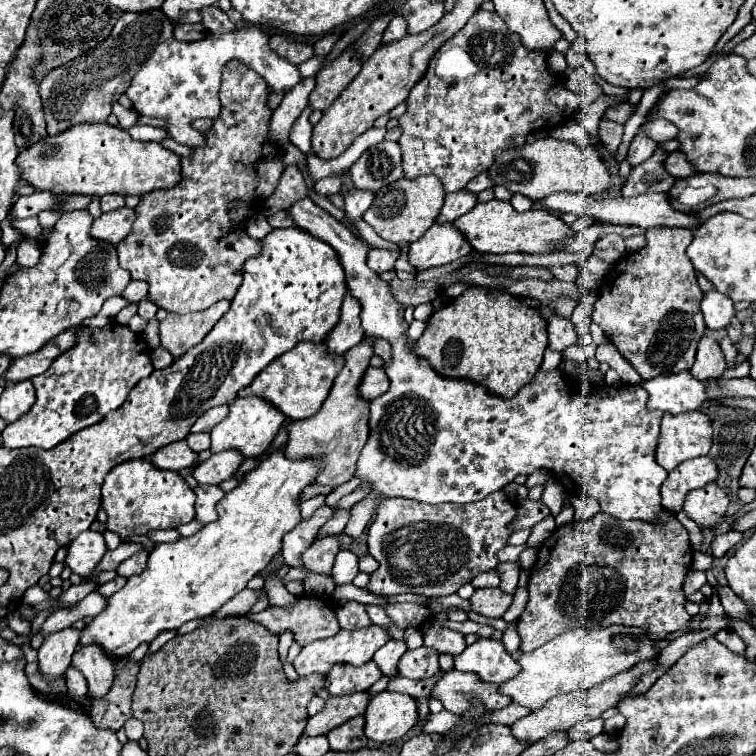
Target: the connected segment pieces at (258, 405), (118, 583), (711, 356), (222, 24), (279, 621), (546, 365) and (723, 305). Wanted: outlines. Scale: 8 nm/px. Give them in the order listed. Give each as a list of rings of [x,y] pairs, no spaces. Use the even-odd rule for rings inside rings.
[[[259,396],[235,398],[235,402],[231,404],[229,416],[211,430],[211,452],[223,452],[223,450],[237,448],[247,458],[255,458],[269,448],[269,444],[273,442],[273,438],[283,422],[285,422],[285,418],[279,412],[279,408],[271,408],[271,404],[267,404],[267,400],[259,400]]]
[[[117,576],[115,580],[111,580],[111,582],[107,582],[107,584],[101,584],[101,586],[99,586],[99,592],[101,592],[103,596],[111,596],[111,594],[115,594],[115,592],[125,584],[125,582],[127,582],[125,578]]]
[[[703,338],[697,348],[697,358],[695,364],[691,366],[691,376],[699,380],[709,380],[709,378],[719,378],[725,372],[725,358],[719,348],[719,344],[711,338]]]
[[[217,6],[201,8],[199,14],[201,14],[201,24],[203,24],[209,32],[213,32],[213,34],[235,30],[235,24],[233,24],[233,22],[229,20],[229,16],[227,16],[223,10],[219,10]]]
[[[301,596],[297,604],[285,606],[285,608],[269,606],[267,610],[263,610],[259,614],[249,614],[249,618],[263,624],[265,628],[269,628],[275,634],[291,630],[295,634],[295,640],[301,646],[305,646],[313,640],[335,636],[339,632],[339,622],[337,622],[337,616],[335,616],[335,602],[329,600],[329,598],[317,598],[317,596]]]
[[[549,348],[545,350],[545,356],[543,356],[543,364],[541,364],[541,368],[543,370],[551,370],[551,368],[557,368],[559,364],[561,364],[561,352],[551,352]]]
[[[717,290],[709,292],[703,296],[701,302],[701,312],[705,316],[705,324],[709,330],[725,330],[731,320],[735,318],[735,308],[733,302],[727,296],[721,296]]]

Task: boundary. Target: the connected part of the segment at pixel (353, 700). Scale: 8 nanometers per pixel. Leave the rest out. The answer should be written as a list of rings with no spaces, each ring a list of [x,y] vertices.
[[[353,692],[347,696],[331,696],[325,704],[325,710],[311,716],[305,728],[305,734],[319,736],[327,734],[331,728],[351,720],[353,716],[365,714],[365,708],[371,700],[369,692]]]

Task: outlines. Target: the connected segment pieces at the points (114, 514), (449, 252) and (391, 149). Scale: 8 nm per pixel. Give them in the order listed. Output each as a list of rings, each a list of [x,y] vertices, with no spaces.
[[[137,458],[115,466],[101,488],[103,508],[107,512],[107,530],[117,532],[123,540],[131,534],[147,534],[149,530],[177,528],[195,518],[195,492],[185,478],[173,470],[161,470],[149,458]]]
[[[433,222],[433,226],[417,242],[409,244],[409,262],[417,270],[425,270],[455,262],[457,258],[467,256],[471,250],[471,244],[467,244],[467,238],[461,236],[453,222]]]
[[[383,140],[379,146],[369,148],[349,168],[351,180],[357,188],[377,192],[379,188],[403,178],[401,150],[397,142]]]

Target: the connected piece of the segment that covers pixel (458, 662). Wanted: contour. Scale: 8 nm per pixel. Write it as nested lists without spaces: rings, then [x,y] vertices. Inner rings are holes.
[[[477,638],[477,642],[455,656],[455,668],[461,672],[475,672],[481,680],[497,684],[513,678],[521,670],[503,642],[493,638]]]

